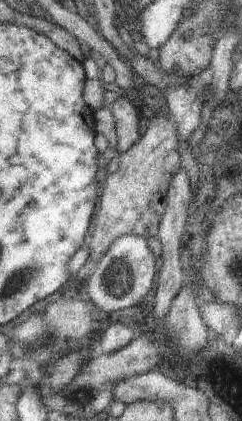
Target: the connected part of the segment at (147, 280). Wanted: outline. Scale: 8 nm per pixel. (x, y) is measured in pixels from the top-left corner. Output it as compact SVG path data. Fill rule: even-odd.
M123 235L115 239L107 253L99 259L93 275L84 282L87 285L90 304L107 313L113 313L141 303L143 297L155 285L155 260L156 255L147 246L147 240L143 237Z

